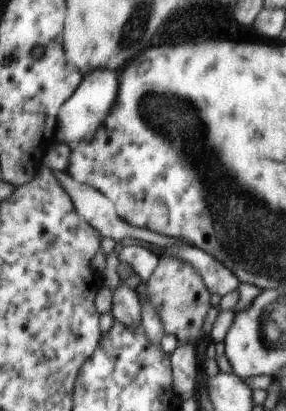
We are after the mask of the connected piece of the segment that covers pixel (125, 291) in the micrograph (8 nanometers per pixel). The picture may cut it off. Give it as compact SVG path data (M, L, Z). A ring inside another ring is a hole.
M124 281L111 291L111 315L126 329L136 329L141 324L141 313L138 296Z

